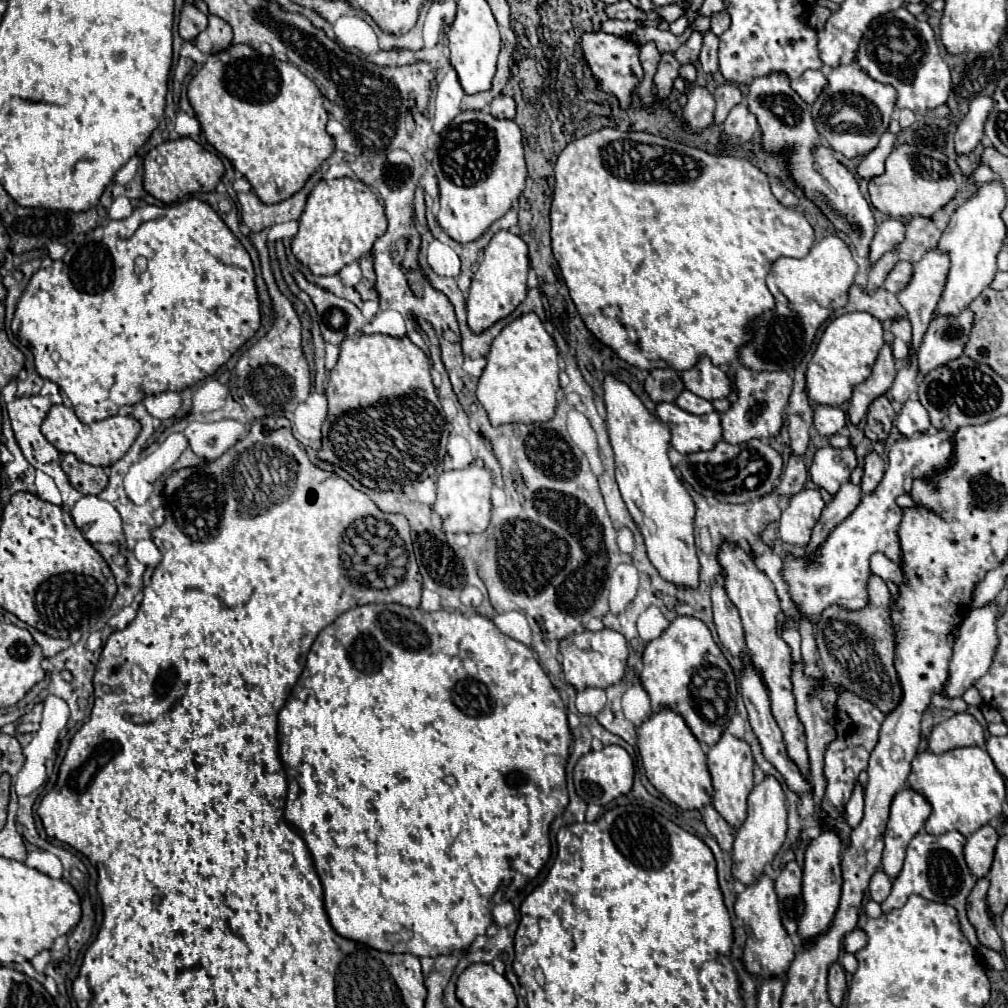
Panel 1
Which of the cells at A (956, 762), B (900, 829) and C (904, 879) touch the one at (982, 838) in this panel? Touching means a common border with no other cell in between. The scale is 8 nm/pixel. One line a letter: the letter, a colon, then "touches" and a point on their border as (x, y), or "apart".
A: touches (980, 827)
B: apart
C: touches (965, 860)

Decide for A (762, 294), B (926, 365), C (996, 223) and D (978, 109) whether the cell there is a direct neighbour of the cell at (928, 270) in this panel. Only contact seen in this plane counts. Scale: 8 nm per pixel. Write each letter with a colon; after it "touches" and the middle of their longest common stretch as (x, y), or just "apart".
A: apart
B: touches (924, 336)
C: touches (945, 280)
D: apart

